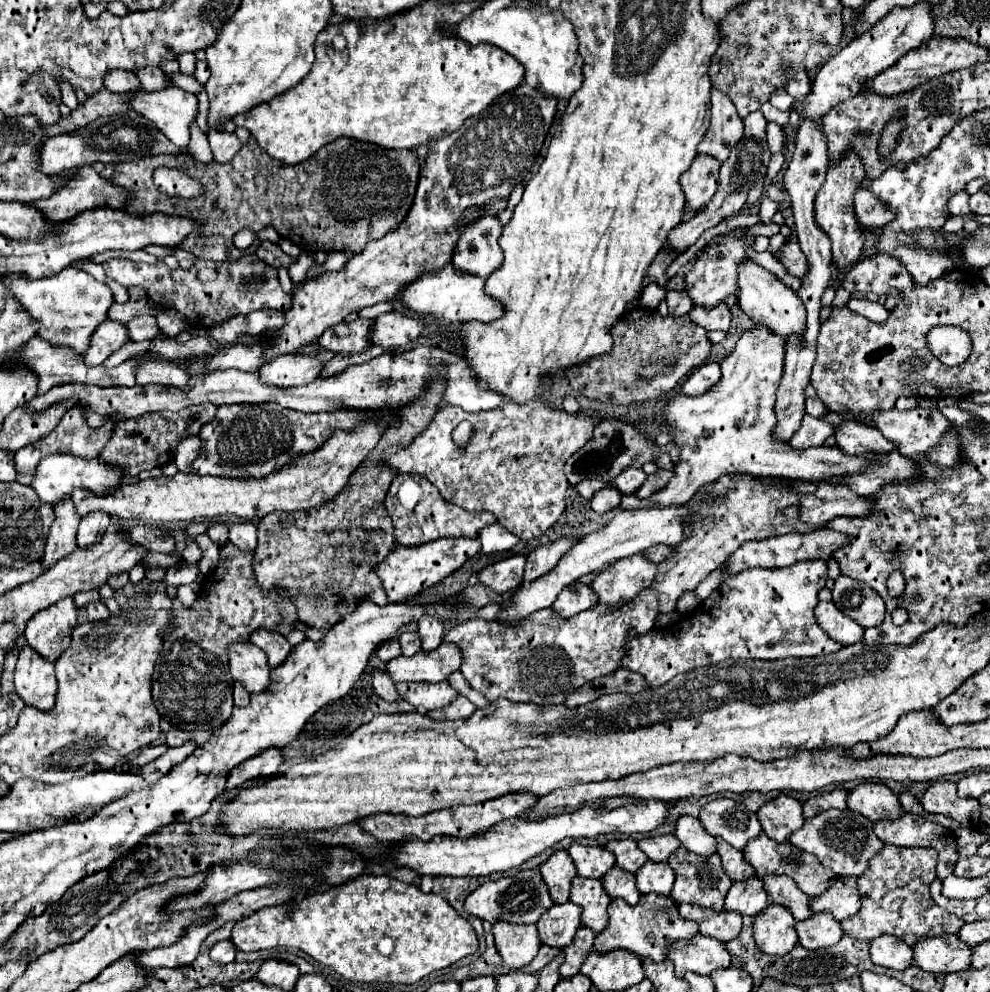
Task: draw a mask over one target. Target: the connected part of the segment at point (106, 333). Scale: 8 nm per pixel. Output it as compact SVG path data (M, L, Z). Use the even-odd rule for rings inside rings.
M106 319L96 327L96 335L92 335L92 347L82 355L82 361L90 367L102 365L102 361L118 351L124 343L128 343L128 331L122 323Z

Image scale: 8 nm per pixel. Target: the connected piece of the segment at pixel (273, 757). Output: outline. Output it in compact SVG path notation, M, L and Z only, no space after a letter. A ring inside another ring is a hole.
M270 747L270 751L262 751L260 755L254 755L252 759L240 763L230 771L230 775L226 777L226 791L232 791L244 785L246 781L274 777L282 761L284 761L284 753L280 747Z

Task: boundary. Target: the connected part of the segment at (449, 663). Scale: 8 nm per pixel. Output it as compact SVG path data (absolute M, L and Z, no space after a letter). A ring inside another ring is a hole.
M442 643L438 649L430 653L416 653L414 657L396 657L386 663L384 671L394 681L428 681L428 683L440 683L446 681L452 671L458 671L462 663L460 649L454 645Z

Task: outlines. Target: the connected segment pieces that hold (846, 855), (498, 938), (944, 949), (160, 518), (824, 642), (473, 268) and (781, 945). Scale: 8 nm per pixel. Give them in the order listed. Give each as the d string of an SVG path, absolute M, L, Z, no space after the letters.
M828 809L816 817L808 819L802 829L798 829L790 835L790 843L794 843L796 847L800 847L808 853L814 853L820 859L820 863L824 867L830 867L838 877L844 877L844 875L860 877L868 869L872 855L876 855L876 851L880 851L884 845L874 835L872 821L862 815L856 815L850 809L844 809L844 811Z
M496 921L492 925L492 935L504 963L516 969L528 965L540 949L536 925L514 925Z
M936 935L920 939L912 947L914 963L930 973L956 973L970 967L972 949L956 939L956 935Z
M362 423L350 435L346 431L336 431L324 447L304 457L298 457L296 463L266 475L264 479L228 479L228 477L212 477L212 475L184 475L176 473L172 477L146 479L136 483L120 483L114 491L106 491L102 495L94 495L84 489L76 489L72 493L72 501L76 513L90 515L92 511L104 511L110 517L138 521L138 523L158 523L172 527L180 521L192 521L198 517L222 517L224 513L244 517L244 519L262 519L272 511L298 511L310 509L324 503L328 497L336 497L340 489L346 487L350 475L358 469L358 465L366 459L366 455L378 445L382 437L380 423Z
M796 563L784 569L746 569L738 577L724 581L702 605L696 607L692 615L684 615L672 627L652 629L648 635L632 637L626 647L628 655L622 659L622 667L636 671L646 677L650 687L662 687L678 673L686 673L690 669L706 667L712 663L720 663L728 657L732 659L786 659L786 657L816 657L840 651L840 643L834 641L814 617L814 609L818 605L818 591L824 589L828 579L828 563Z
M482 217L472 223L460 237L452 265L460 273L470 273L486 279L502 263L502 251L498 245L500 223L496 217Z
M772 903L760 915L754 917L754 939L756 945L768 955L786 955L798 943L794 931L794 919L788 907Z

